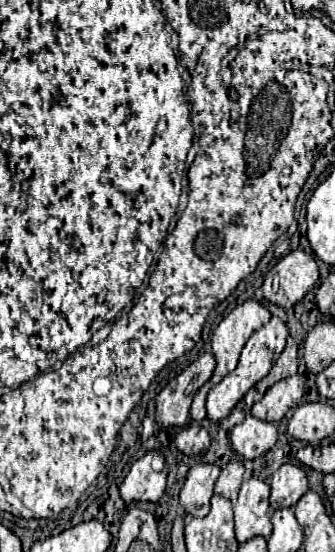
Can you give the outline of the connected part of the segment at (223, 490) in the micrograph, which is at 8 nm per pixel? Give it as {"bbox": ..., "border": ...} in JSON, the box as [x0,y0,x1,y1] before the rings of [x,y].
{"bbox":[215,460,245,500],"border":[[[231,460],[227,466],[223,466],[221,474],[215,482],[215,494],[235,500],[237,492],[239,492],[239,484],[243,482],[243,472],[245,472],[245,468],[239,460]]]}

